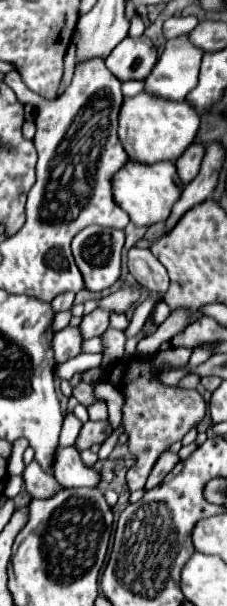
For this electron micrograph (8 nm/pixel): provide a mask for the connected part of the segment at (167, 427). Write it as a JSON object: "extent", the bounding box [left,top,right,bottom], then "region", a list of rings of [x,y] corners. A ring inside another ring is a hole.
{"extent":[119,349,205,491],"region":[[[171,349],[165,353],[157,353],[149,359],[131,359],[127,361],[127,369],[121,377],[119,389],[125,395],[125,407],[123,407],[123,423],[125,433],[129,435],[129,451],[135,455],[135,465],[127,471],[127,487],[129,491],[137,491],[145,487],[145,481],[157,461],[157,457],[169,449],[175,441],[181,441],[183,435],[197,425],[205,415],[205,401],[197,391],[183,391],[177,387],[165,387],[157,381],[157,373],[161,371],[163,363],[171,365],[185,365],[191,357],[193,349]]]}

